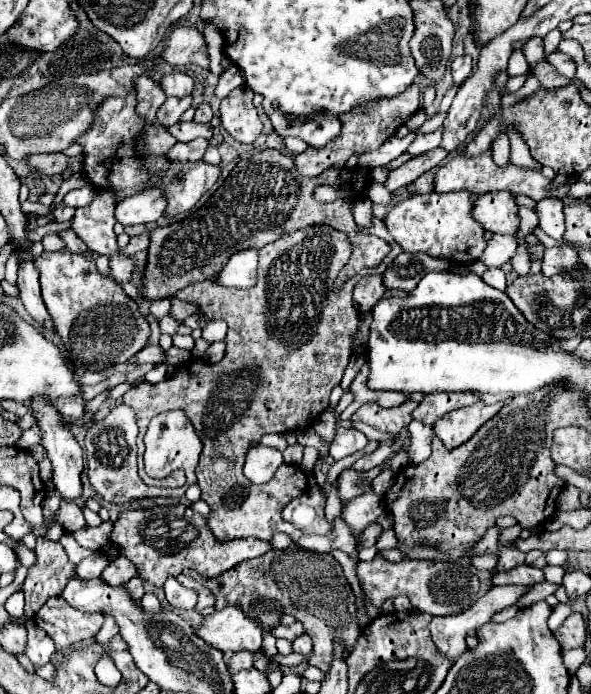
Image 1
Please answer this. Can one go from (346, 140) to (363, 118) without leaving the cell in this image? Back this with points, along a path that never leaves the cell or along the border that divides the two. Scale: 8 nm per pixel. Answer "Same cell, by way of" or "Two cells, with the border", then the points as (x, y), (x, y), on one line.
Same cell, by way of (346, 133)

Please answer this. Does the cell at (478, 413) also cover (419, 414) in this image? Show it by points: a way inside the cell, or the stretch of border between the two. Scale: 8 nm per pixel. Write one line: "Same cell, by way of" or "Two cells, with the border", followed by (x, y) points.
Two cells, with the border (433, 426), (436, 424), (436, 421), (445, 417), (448, 413), (468, 405), (473, 405), (480, 399)

